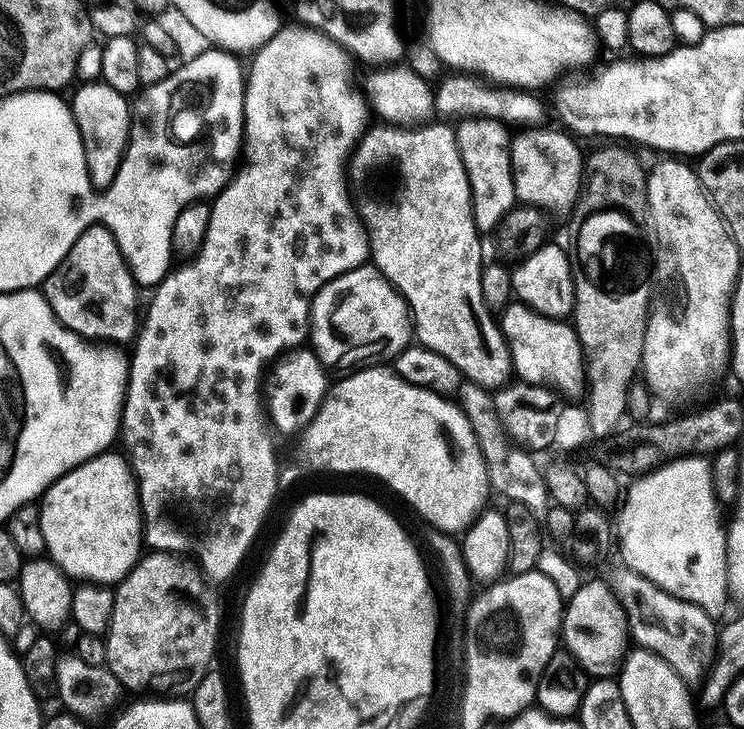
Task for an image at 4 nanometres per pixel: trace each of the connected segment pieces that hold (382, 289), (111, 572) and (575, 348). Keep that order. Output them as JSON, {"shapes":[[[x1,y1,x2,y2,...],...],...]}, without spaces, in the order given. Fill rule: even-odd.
{"shapes":[[[365,262,360,267,334,278,326,286,322,286,312,300,310,344,316,357,324,363,325,369,356,370,364,365,383,365,396,357,403,348,409,347,413,336,414,325,408,311,408,303,371,263]],[[109,450,60,476,39,501,47,555,73,581,115,586,141,559,140,498,131,463]],[[512,302,504,317,499,317,498,323,512,355,513,373,523,383,543,384,557,393,569,392,572,396,585,391,584,352,580,349,580,339,571,323,544,316,519,302]]]}

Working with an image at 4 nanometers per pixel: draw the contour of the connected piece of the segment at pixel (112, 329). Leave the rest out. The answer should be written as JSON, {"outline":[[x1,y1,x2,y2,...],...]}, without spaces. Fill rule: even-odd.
{"outline":[[93,224,81,234,78,242,74,242,64,261,42,285,44,300,64,327,89,342,113,340,124,344,137,335,136,280,124,256,125,249,118,246,114,234,103,224]]}

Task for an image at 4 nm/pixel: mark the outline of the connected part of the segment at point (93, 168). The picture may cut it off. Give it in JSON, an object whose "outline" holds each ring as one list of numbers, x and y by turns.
{"outline":[[84,82,70,99,72,118,84,147,84,166,92,187,103,190,116,181,124,151,128,149,128,132,132,129,129,97,103,82]]}

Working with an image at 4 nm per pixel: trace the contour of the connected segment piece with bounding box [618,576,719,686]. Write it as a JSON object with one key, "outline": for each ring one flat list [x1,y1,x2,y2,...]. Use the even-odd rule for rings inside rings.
{"outline":[[629,576,618,584,618,598,628,616,629,635,641,648,649,649,667,662,689,686,699,685,715,656,719,631,704,608,662,591,644,577]]}

